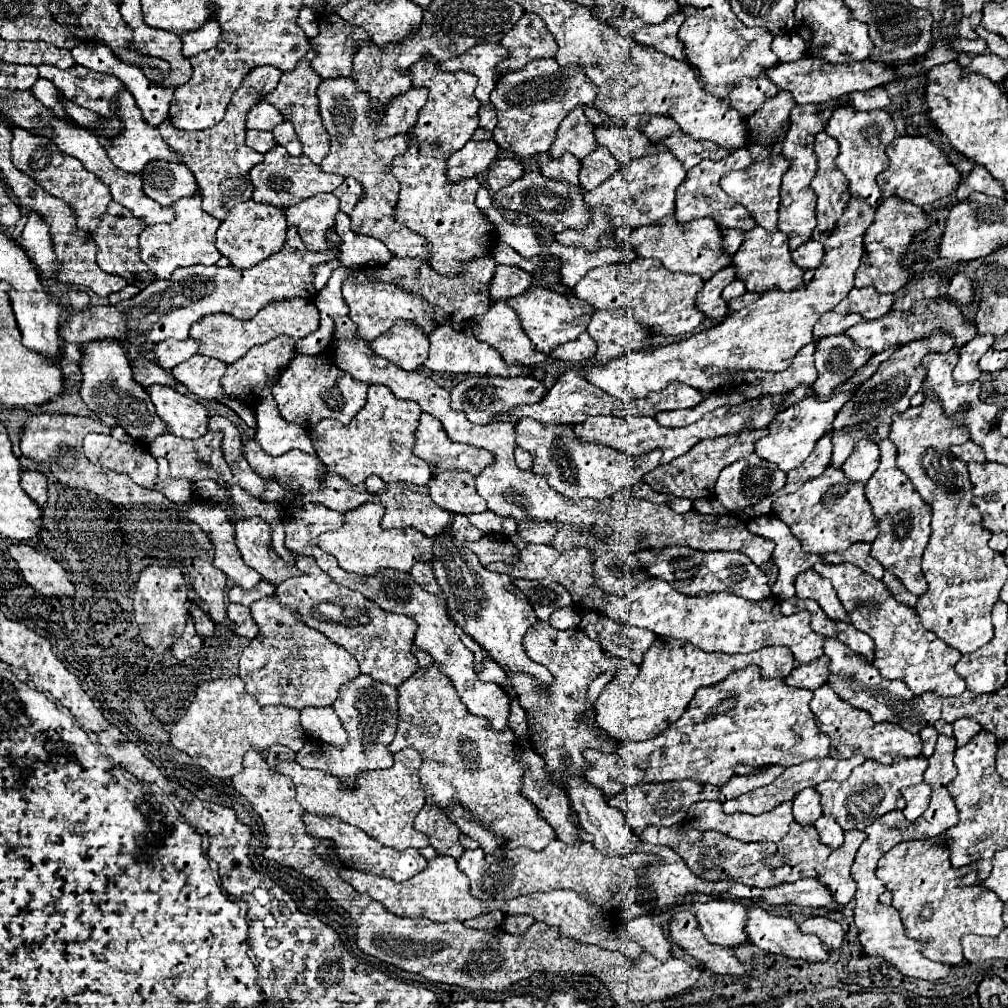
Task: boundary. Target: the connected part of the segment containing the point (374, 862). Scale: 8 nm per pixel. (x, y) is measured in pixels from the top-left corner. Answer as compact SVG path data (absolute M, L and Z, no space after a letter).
M305 813L305 823L307 823L307 831L309 835L315 835L315 837L325 837L325 839L333 839L333 843L339 847L339 855L345 863L345 867L351 867L351 869L357 869L357 871L365 871L365 873L373 873L373 875L379 875L379 877L389 877L393 881L407 881L411 879L413 875L417 875L419 871L423 871L427 867L427 861L425 857L417 851L417 849L409 849L409 851L397 851L397 849L389 849L381 843L377 843L373 837L369 837L365 831L357 829L357 827L351 827L343 821L337 821L337 819L331 819L331 817L319 817L319 815L311 815L311 813Z

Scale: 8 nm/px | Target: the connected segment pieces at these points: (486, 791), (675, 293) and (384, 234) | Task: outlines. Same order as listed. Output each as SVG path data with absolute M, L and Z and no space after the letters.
M435 665L431 669L417 669L413 677L409 677L403 685L399 685L399 723L397 723L395 739L389 745L389 751L397 753L409 745L415 747L419 751L419 755L423 757L419 777L421 777L421 785L425 789L427 805L437 807L447 815L457 805L465 807L465 811L471 815L471 819L475 823L481 823L483 827L487 827L491 831L491 835L499 841L499 845L505 849L529 847L533 851L541 851L549 845L549 841L555 839L553 827L545 819L541 819L537 807L533 807L529 803L529 799L525 799L519 793L521 775L523 775L525 767L513 759L519 749L515 735L511 731L503 731L503 733L497 733L493 729L489 731L487 719L471 715L463 707L453 683Z
M637 257L627 263L603 265L591 269L577 285L575 297L591 303L595 309L629 309L629 313L643 325L663 335L687 335L699 327L705 315L697 311L695 299L703 281L697 275L671 273L661 261Z
M351 77L323 79L317 89L317 99L319 99L319 113L323 117L323 127L331 139L331 151L325 157L325 161L321 161L321 169L325 173L355 177L357 181L361 181L365 189L365 197L361 199L361 203L357 203L357 207L349 215L353 231L381 239L395 257L417 255L427 261L429 251L425 239L421 239L421 235L417 235L415 231L409 231L405 225L393 221L393 205L397 203L399 197L399 183L393 179L391 161L393 157L403 155L407 151L409 133L393 135L389 139L379 141L377 125L381 125L385 111L379 111L377 115L373 115L373 119L369 119L369 111L373 111L371 105L373 101L369 99L369 95L365 95L365 91L357 89L357 83L353 83Z

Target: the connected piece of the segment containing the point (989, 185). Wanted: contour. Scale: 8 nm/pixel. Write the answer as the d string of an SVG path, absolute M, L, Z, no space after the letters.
M975 165L975 169L969 171L969 175L959 183L957 199L963 201L965 197L969 197L975 191L985 193L989 197L1005 197L1005 191L1003 191L1001 183L997 179L993 179L983 165Z

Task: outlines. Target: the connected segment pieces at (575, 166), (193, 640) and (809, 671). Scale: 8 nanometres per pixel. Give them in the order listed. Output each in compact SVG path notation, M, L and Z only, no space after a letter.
M545 153L539 155L539 165L541 165L541 173L549 179L555 181L565 181L571 183L573 187L579 187L579 169L581 169L581 161L577 161L573 155L563 155L559 159L551 159Z
M187 619L185 631L183 631L183 635L179 637L179 641L171 647L171 653L173 653L179 661L183 661L183 659L191 657L193 653L197 653L197 651L201 649L201 643L203 643L203 639L197 635L195 625L193 625L193 619Z
M823 655L821 659L813 659L805 665L797 665L787 677L785 683L789 687L803 687L803 689L817 689L829 677L829 657Z

